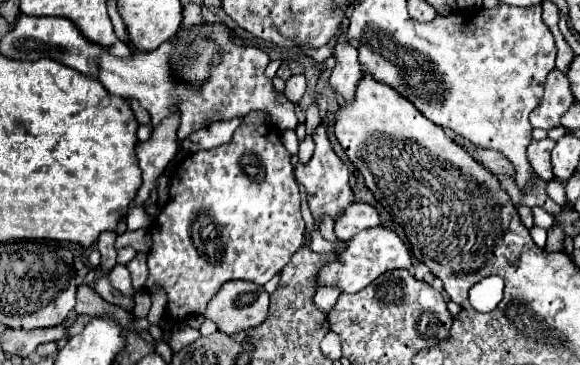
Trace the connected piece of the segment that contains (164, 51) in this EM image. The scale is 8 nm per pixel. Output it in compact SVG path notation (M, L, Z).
M208 24L200 28L202 32L210 34L216 44L224 48L222 62L212 68L210 78L202 86L188 86L182 82L174 82L170 68L168 68L168 54L172 48L172 40L162 44L158 50L150 54L132 54L126 58L118 58L112 54L104 54L98 58L98 80L104 88L120 98L136 98L142 108L146 108L152 116L152 124L160 124L170 112L168 108L172 102L180 106L182 118L178 128L178 140L188 138L192 132L210 126L218 120L230 120L234 116L246 116L252 110L262 110L270 114L270 120L280 130L296 130L298 118L294 112L294 104L288 102L284 96L274 92L272 80L264 76L264 68L268 66L268 56L260 48L246 48L234 46L232 34L226 30L224 24Z

